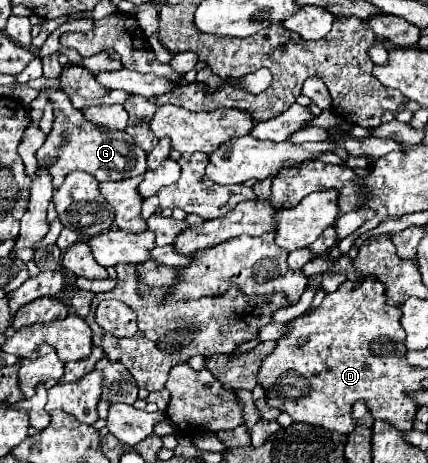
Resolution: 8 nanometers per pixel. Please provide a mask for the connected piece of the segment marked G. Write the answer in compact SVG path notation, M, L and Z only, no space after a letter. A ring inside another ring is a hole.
M45 89L43 93L49 93L49 101L53 101L55 120L51 132L47 135L47 141L37 151L37 159L41 161L41 157L57 157L57 165L49 167L49 173L53 173L55 187L59 187L71 171L87 171L95 175L97 181L121 181L125 177L143 175L147 171L147 153L135 145L131 135L127 135L125 131L99 129L95 123L87 121L81 111L73 109L69 97L65 97L61 89Z

